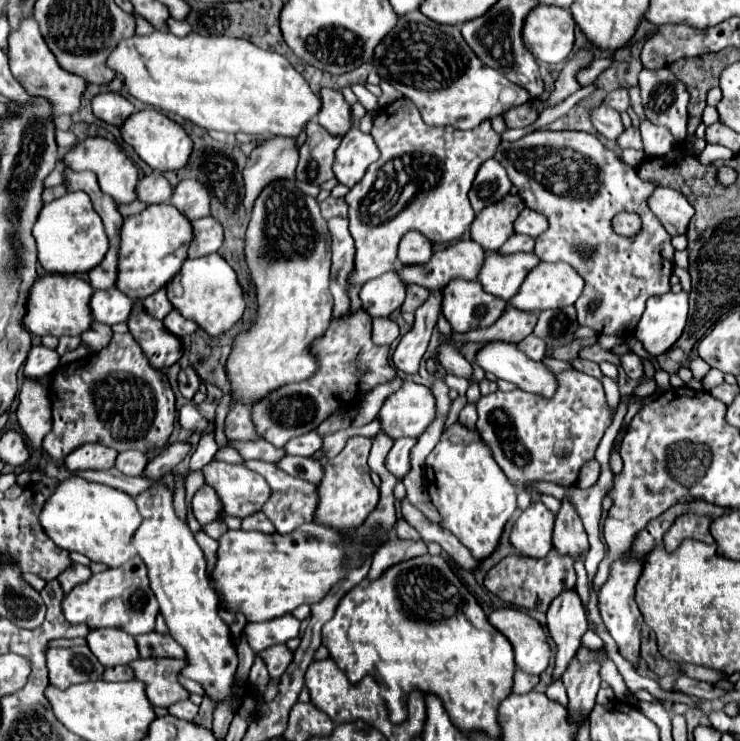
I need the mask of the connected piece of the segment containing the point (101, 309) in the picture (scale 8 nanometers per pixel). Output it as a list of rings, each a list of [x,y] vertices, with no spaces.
[[[116,287],[104,289],[104,291],[94,291],[90,299],[90,309],[92,317],[100,323],[106,325],[116,325],[116,323],[126,323],[128,315],[132,313],[134,301],[120,293]]]

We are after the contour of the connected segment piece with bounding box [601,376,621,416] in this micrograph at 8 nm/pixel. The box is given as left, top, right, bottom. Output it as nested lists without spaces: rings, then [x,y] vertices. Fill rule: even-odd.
[[[603,376],[603,378],[601,379],[601,383],[605,390],[607,402],[610,408],[612,409],[613,416],[614,416],[616,413],[618,404],[620,403],[620,397],[621,397],[617,383],[615,381],[612,381],[612,379],[606,376]]]

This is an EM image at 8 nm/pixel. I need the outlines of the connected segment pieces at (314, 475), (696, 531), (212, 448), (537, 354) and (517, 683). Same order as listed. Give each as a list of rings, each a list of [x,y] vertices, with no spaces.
[[[286,455],[286,457],[278,463],[278,467],[284,469],[288,475],[306,479],[306,481],[316,483],[316,485],[320,485],[320,479],[324,477],[324,467],[322,467],[322,463],[320,463],[320,461],[314,461],[312,457],[310,457],[310,459],[304,459],[304,457]]]
[[[682,515],[674,521],[674,525],[668,529],[668,533],[664,535],[664,549],[666,551],[674,551],[676,547],[680,547],[682,539],[700,539],[706,543],[714,543],[712,535],[710,535],[710,517],[700,517],[700,515]]]
[[[215,429],[212,433],[203,433],[201,435],[198,447],[192,454],[189,463],[189,472],[202,469],[208,462],[213,460],[218,447],[215,441]]]
[[[528,335],[524,341],[518,343],[518,349],[520,349],[522,353],[526,353],[530,359],[540,361],[540,359],[544,357],[546,343],[544,343],[540,337],[536,337],[536,335]]]
[[[516,669],[516,675],[514,675],[514,693],[528,693],[532,691],[534,687],[538,685],[538,677],[536,675],[526,675],[524,671]]]

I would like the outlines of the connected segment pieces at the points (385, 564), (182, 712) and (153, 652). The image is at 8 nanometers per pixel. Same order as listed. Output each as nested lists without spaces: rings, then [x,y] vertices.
[[[394,539],[374,553],[366,579],[380,579],[380,575],[384,575],[384,571],[388,571],[388,567],[394,567],[396,563],[402,563],[404,559],[414,559],[414,557],[420,557],[426,553],[428,551],[426,551],[424,541]]]
[[[180,701],[180,703],[174,703],[172,707],[168,707],[168,713],[178,717],[178,719],[186,719],[186,721],[192,721],[194,715],[198,713],[198,705],[194,705],[192,701]]]
[[[148,633],[136,637],[136,645],[140,651],[140,657],[172,657],[172,659],[182,659],[184,649],[168,635],[158,635],[158,633]]]

